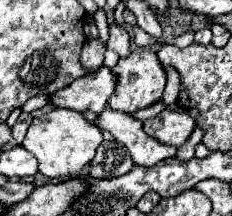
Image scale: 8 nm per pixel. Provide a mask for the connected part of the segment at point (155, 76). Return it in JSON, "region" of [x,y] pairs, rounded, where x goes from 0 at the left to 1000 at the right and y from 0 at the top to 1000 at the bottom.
{"region":[[[651,218],[625,227],[591,227],[556,255],[556,273],[522,273],[487,329],[504,338],[504,403],[496,431],[470,458],[470,495],[496,514],[530,514],[530,523],[582,523],[599,505],[625,505],[677,468],[694,468],[703,412],[711,412],[711,329],[703,301],[685,292],[668,236]]]}

